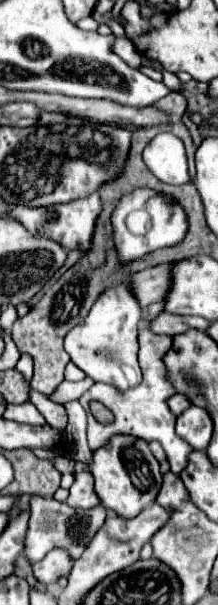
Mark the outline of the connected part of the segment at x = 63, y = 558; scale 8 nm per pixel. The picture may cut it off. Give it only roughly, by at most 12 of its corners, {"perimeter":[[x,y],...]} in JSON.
{"perimeter":[[54,548],[34,564],[42,584],[54,584],[70,574],[74,560],[66,550]]}

